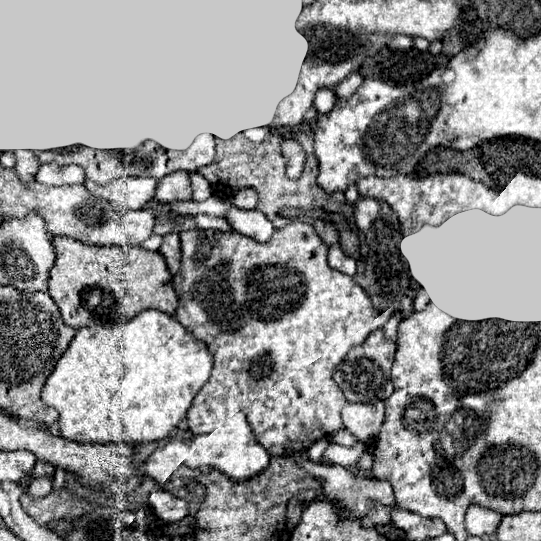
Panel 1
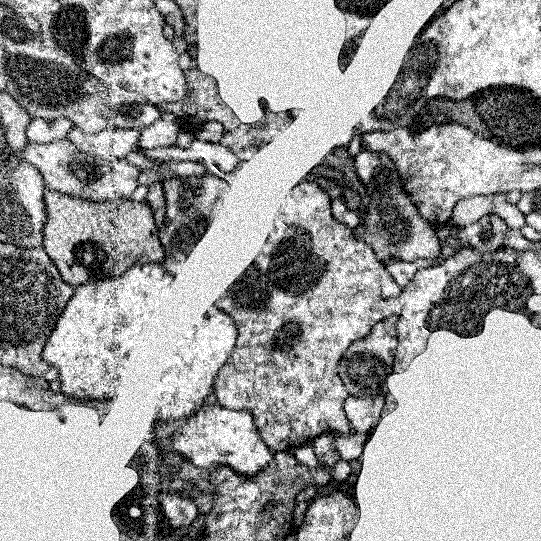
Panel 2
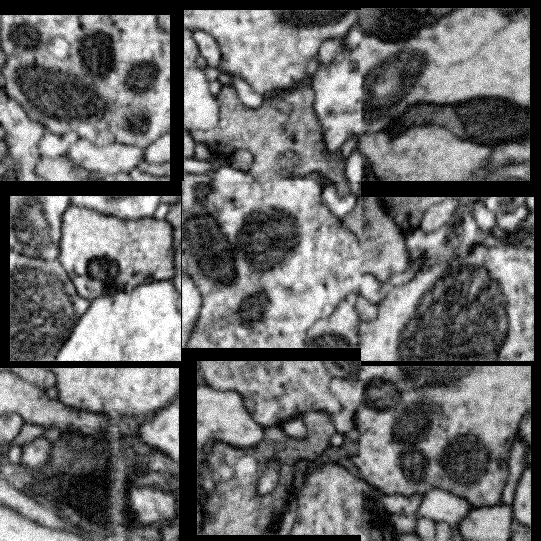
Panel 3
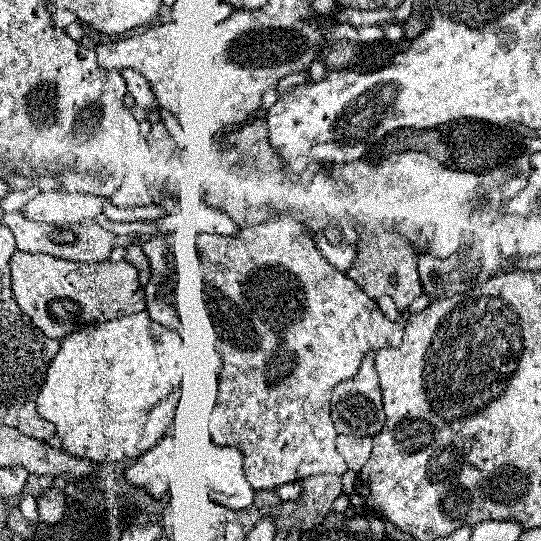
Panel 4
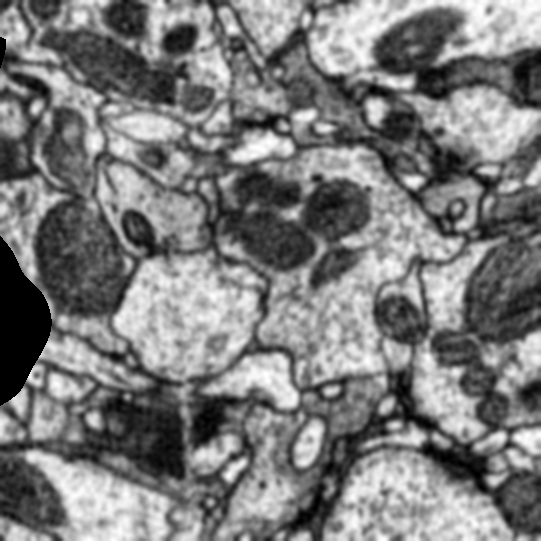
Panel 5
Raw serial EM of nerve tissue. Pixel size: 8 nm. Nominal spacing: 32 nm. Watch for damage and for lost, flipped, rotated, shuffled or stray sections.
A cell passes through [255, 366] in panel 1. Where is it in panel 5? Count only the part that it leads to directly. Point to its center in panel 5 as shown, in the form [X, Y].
[339, 223]

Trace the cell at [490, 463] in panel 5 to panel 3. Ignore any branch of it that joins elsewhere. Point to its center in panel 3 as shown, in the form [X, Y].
[425, 527]

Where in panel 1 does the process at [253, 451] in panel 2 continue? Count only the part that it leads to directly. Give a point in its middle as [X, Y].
[227, 443]

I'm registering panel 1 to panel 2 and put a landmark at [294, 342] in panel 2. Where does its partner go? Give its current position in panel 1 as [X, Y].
[272, 371]

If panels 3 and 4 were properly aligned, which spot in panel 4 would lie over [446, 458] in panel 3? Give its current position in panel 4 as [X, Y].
[488, 488]

